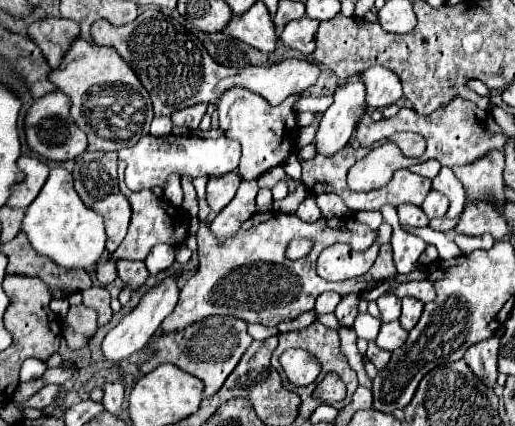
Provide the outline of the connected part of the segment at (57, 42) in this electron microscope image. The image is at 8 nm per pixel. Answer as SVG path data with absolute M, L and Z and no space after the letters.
M45 17L41 21L31 23L27 35L41 47L51 69L57 69L65 53L71 49L73 41L79 37L79 23L69 19Z

